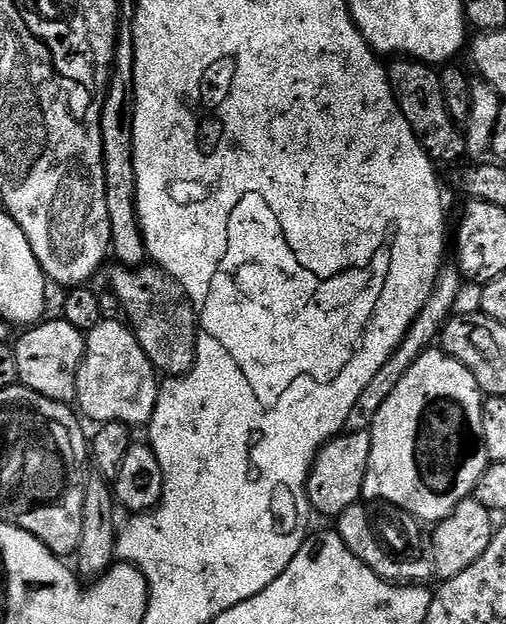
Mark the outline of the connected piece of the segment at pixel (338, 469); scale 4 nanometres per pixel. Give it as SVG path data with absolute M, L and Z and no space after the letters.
M368 431L344 432L327 442L320 449L311 464L310 473L307 474L307 499L310 508L331 519L338 519L346 509L360 504L370 454L371 434Z

